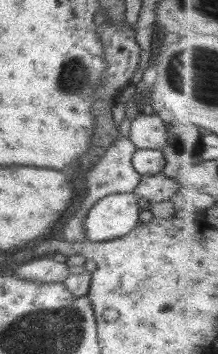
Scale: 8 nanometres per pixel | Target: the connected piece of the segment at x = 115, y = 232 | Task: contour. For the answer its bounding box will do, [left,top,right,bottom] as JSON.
[84,193,141,241]

